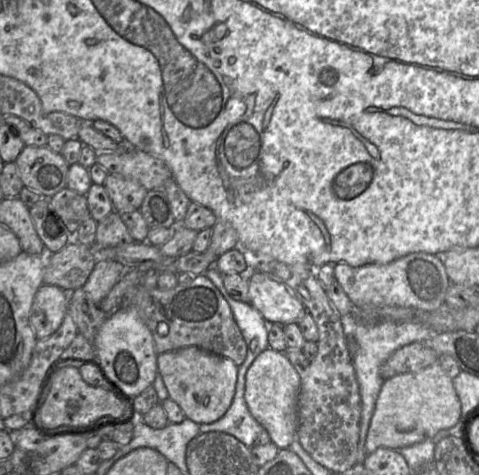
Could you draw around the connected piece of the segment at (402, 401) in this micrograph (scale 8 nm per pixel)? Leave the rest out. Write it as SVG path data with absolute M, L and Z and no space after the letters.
M439 360L420 371L397 375L384 381L381 387L366 437L366 452L371 454L378 448L400 449L432 439L439 431L455 426L460 417L461 403L453 379L444 372Z

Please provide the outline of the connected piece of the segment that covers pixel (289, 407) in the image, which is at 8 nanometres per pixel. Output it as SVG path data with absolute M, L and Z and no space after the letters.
M270 347L255 358L246 372L244 398L247 407L279 449L288 449L296 438L300 384L300 375L285 354Z

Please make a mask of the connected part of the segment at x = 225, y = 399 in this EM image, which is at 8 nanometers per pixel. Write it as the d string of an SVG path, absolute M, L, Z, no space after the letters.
M186 346L157 355L157 370L169 398L183 410L186 418L198 423L213 423L230 407L236 388L238 366L229 358L197 346Z

